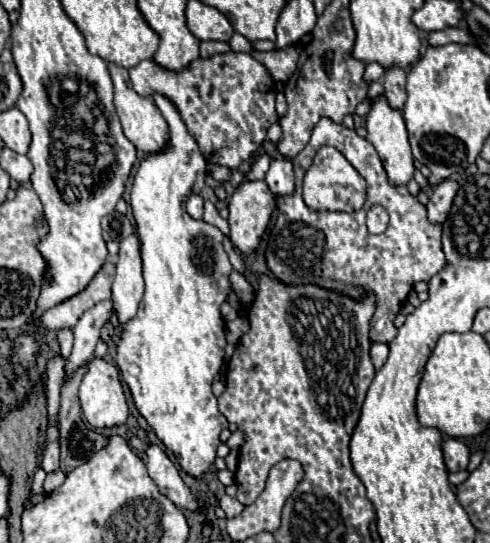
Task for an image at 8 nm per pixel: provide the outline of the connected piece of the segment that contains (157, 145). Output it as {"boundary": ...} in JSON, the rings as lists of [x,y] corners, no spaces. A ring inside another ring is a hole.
{"boundary":[[[109,64],[109,72],[113,78],[113,86],[115,86],[115,108],[117,108],[117,116],[121,120],[125,136],[135,144],[137,150],[143,150],[147,154],[163,152],[171,136],[169,136],[169,126],[165,118],[161,116],[159,108],[155,106],[155,102],[151,98],[143,98],[143,96],[137,96],[137,92],[133,92],[133,86],[131,86],[131,80],[125,68]]]}

